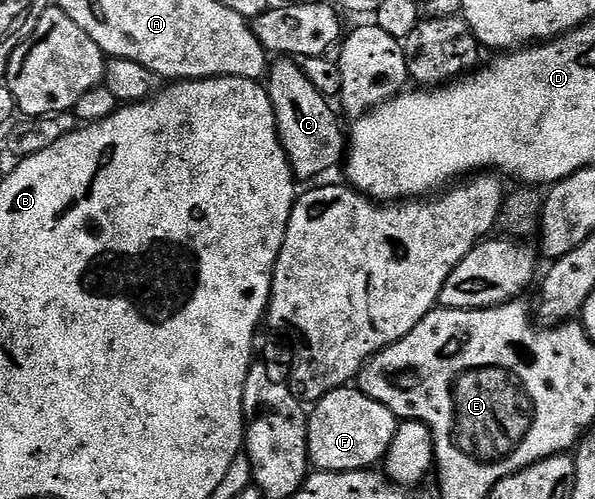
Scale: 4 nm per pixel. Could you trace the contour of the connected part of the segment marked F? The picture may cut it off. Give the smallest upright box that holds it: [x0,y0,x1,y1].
[308,388,398,474]

